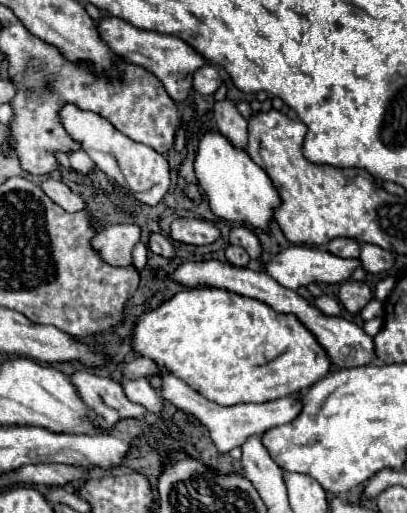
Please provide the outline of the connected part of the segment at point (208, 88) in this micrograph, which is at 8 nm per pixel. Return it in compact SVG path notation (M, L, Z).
M203 65L193 75L193 89L199 91L201 95L213 95L221 83L223 83L221 71L213 65Z

